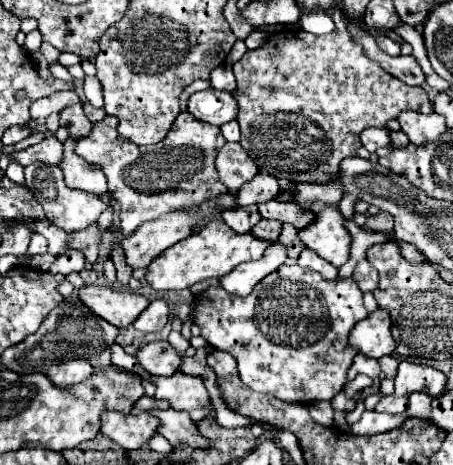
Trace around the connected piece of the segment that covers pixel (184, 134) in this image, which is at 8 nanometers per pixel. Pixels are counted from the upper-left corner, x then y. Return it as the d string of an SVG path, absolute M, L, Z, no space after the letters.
M180 112L166 138L152 146L136 146L114 130L114 118L106 116L94 124L90 136L80 138L76 152L102 168L108 178L108 192L120 204L120 226L128 236L140 224L156 220L174 210L192 214L204 202L212 202L230 190L216 176L216 152L226 144L218 126L196 120L188 112Z

